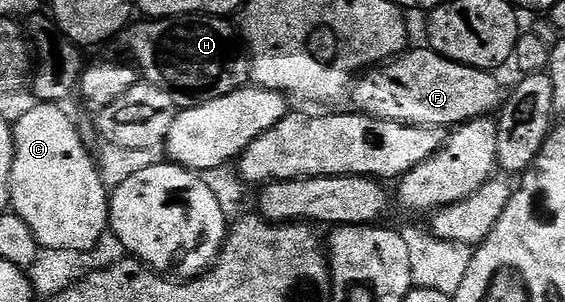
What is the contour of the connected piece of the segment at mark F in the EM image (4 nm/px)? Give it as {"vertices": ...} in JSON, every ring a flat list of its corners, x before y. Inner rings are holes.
{"vertices":[[413,47,357,75,350,84,355,111,399,124,444,128,491,117,503,105,506,96,503,91,500,93,499,75,447,60,431,47,423,47]]}

